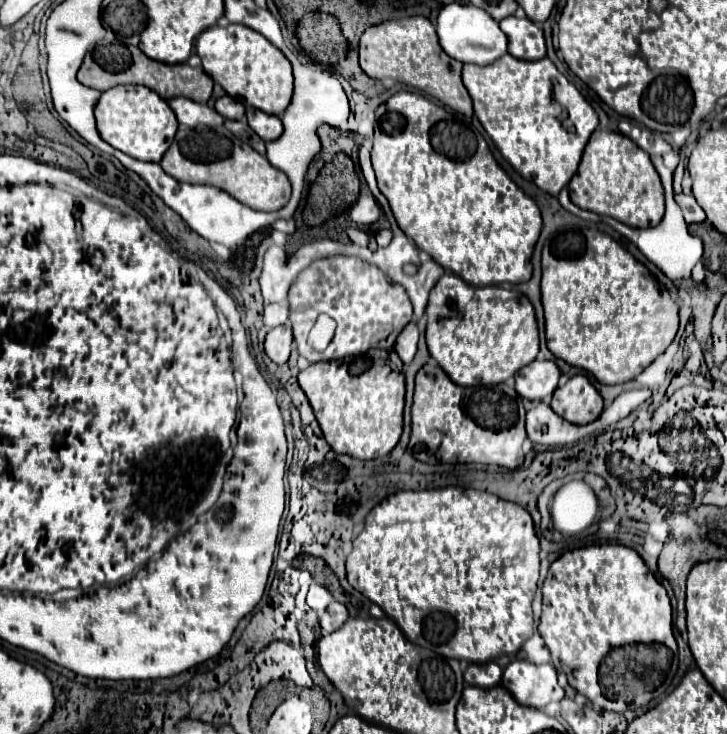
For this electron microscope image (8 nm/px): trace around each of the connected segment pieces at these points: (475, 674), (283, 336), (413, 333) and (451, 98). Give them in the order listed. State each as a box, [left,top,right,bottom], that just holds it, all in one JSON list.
[[465,662,501,688],[265,324,293,364],[395,322,419,364],[359,16,473,116]]

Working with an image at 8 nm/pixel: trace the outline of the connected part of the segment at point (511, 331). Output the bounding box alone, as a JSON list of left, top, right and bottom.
[425,274,539,386]

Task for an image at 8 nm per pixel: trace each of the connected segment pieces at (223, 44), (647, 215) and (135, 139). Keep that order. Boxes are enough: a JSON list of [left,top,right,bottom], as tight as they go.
[[195,24,293,116],[569,128,665,228],[95,86,177,162]]

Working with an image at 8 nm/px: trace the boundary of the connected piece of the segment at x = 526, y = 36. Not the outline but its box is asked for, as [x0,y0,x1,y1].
[501,16,545,60]

